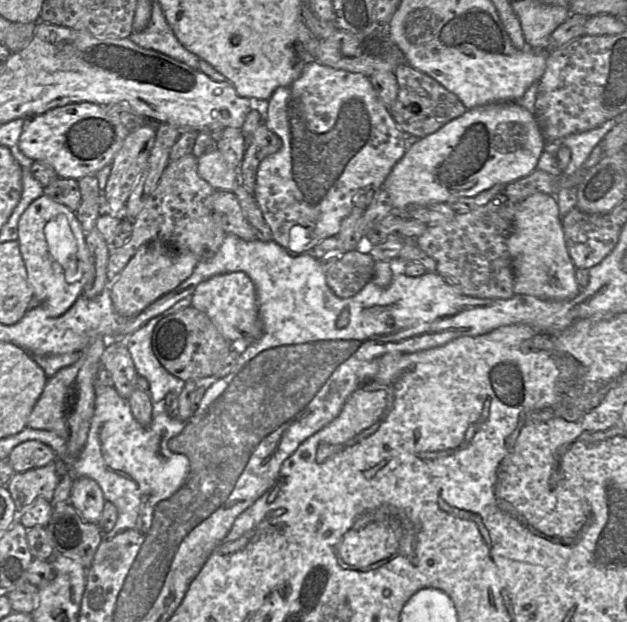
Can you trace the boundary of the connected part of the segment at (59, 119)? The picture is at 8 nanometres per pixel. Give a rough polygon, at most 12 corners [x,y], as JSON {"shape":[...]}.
{"shape":[[89,102],[24,118],[20,151],[79,180],[129,132]]}

